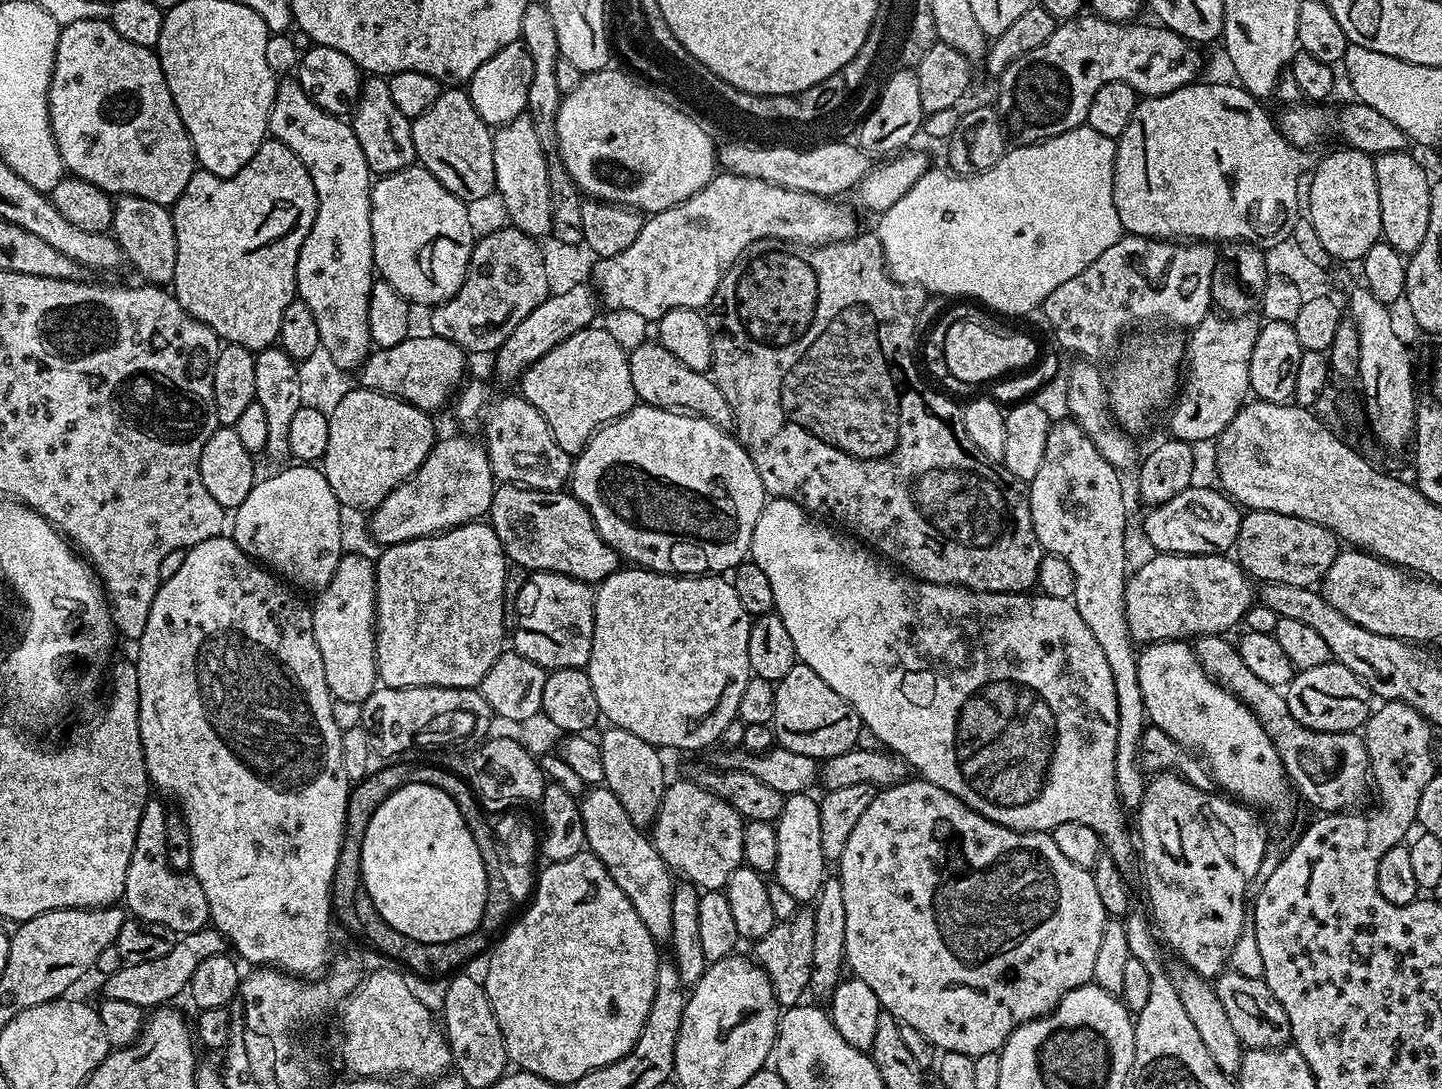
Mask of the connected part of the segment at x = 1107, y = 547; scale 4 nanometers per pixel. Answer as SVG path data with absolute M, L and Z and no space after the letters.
M1064 418L1061 424L1053 423L1048 431L1042 466L1038 466L1038 474L1034 474L1027 489L1034 534L1038 534L1038 542L1045 553L1066 558L1066 562L1070 562L1070 570L1074 570L1074 594L1071 601L1076 605L1078 614L1082 614L1082 622L1090 626L1090 634L1094 634L1098 646L1102 646L1102 654L1106 654L1106 663L1110 665L1110 674L1114 674L1114 690L1118 698L1118 746L1114 758L1114 778L1120 803L1125 809L1136 810L1144 801L1146 787L1146 773L1141 768L1141 740L1146 727L1146 713L1142 690L1138 686L1138 648L1127 628L1124 609L1125 581L1130 567L1128 568L1128 556L1124 553L1128 508L1124 505L1124 488L1120 485L1120 478L1121 473L1110 462L1106 462L1106 458L1102 458L1098 450L1094 450L1094 442L1086 438L1083 430L1071 418Z

